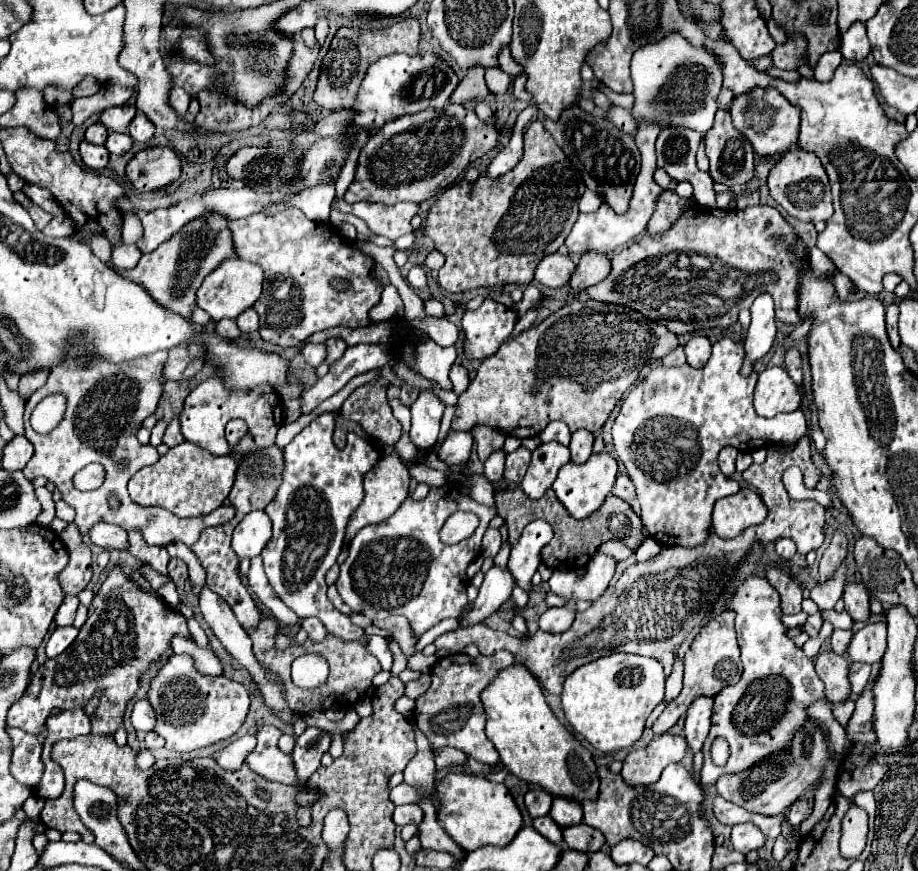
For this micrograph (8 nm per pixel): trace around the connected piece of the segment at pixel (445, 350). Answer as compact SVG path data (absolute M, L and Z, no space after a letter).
M426 341L426 345L416 345L416 357L418 359L416 359L414 369L420 375L440 383L442 389L452 389L448 373L456 359L454 347L440 347L434 341Z

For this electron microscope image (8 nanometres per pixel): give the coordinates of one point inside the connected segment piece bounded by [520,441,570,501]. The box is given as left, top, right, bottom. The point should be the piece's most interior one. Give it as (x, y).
(547, 458)

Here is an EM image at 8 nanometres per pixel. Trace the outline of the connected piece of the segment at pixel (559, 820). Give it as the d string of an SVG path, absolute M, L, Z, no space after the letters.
M556 797L552 801L550 817L560 827L572 827L572 825L578 825L582 821L582 807L576 805L576 801L570 801L570 799L566 801L562 797Z

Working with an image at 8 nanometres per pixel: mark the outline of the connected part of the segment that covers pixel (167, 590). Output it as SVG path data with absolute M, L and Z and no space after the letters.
M168 583L166 587L162 587L162 589L158 591L158 595L160 595L170 607L176 607L176 605L180 603L180 597L178 597L178 593L176 593L176 585L174 585L174 583Z

